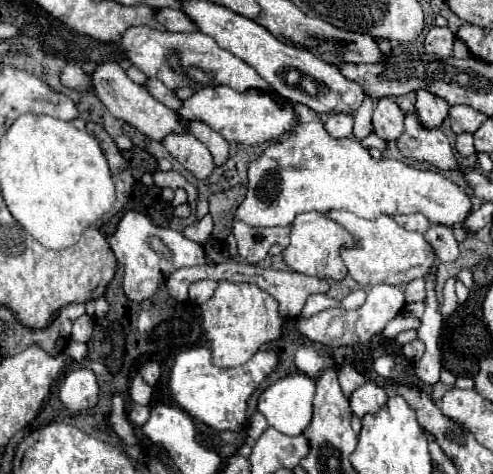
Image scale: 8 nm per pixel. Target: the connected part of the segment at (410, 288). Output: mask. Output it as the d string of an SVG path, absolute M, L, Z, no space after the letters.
M414 279L408 285L404 285L404 295L406 295L406 303L424 301L424 297L426 297L426 293L424 293L424 279Z

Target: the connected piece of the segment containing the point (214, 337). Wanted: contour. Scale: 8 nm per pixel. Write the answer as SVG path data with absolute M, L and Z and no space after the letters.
M220 281L216 293L200 305L202 325L212 349L212 361L218 367L236 367L246 363L264 343L280 337L282 317L278 303L260 287L250 283Z

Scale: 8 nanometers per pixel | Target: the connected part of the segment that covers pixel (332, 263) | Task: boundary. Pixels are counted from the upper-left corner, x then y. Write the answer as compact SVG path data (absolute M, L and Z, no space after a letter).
M302 213L294 219L292 223L292 233L290 233L290 245L284 249L284 263L294 269L296 273L302 275L316 275L316 277L326 277L334 281L342 281L348 271L340 259L340 247L342 245L352 245L354 239L350 233L328 219L322 213Z

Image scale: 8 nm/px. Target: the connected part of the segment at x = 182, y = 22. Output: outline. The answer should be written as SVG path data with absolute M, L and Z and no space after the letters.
M158 9L154 19L158 23L162 23L168 31L180 31L180 33L188 33L188 31L194 31L194 23L180 11L180 9Z

